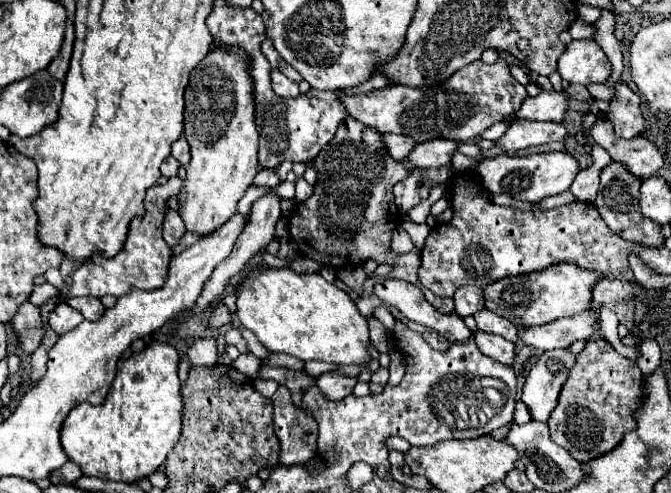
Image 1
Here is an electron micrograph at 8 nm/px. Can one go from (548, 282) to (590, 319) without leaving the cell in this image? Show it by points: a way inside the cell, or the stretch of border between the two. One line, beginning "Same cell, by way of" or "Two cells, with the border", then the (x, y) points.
Two cells, with the border (517, 328), (536, 328), (538, 325), (545, 325), (564, 317), (573, 317), (591, 308)

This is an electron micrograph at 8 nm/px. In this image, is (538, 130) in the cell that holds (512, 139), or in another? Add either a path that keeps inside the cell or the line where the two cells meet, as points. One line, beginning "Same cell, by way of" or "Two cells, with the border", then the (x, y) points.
Same cell, by way of (526, 132)

